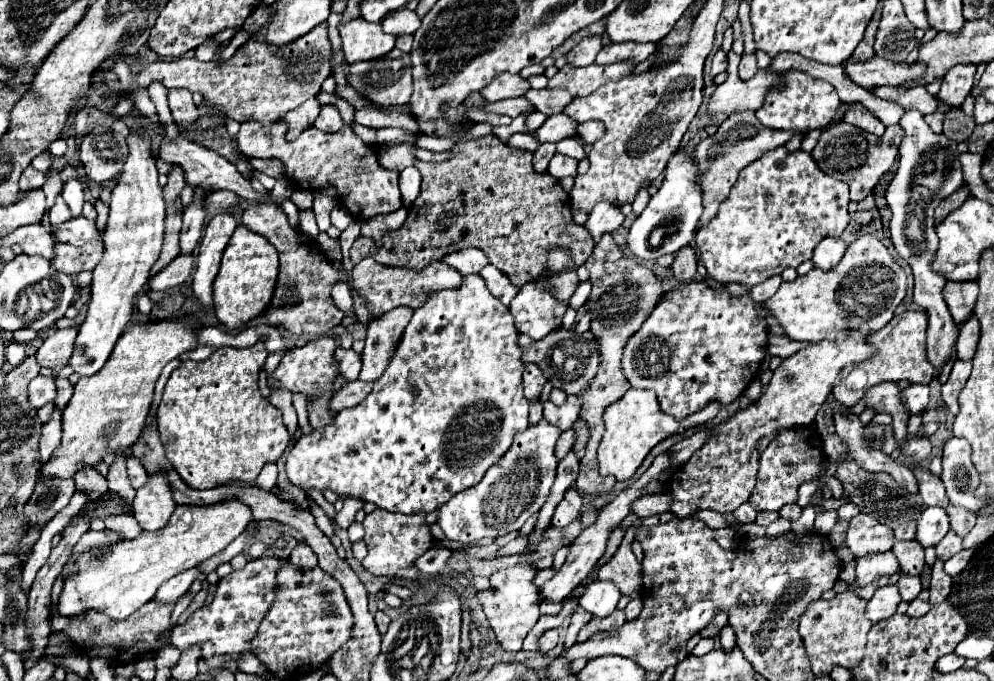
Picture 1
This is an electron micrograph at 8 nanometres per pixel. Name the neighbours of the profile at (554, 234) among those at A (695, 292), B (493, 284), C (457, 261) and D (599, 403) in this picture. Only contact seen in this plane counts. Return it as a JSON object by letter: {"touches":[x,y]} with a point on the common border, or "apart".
{"A":"apart","B":{"touches":[504,274]},"C":{"touches":[469,247]},"D":{"touches":[590,254]}}

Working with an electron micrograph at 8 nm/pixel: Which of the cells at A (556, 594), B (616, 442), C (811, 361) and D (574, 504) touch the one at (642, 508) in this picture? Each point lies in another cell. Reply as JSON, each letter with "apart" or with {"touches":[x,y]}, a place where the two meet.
{"A":{"touches":[634,501]},"B":"apart","C":{"touches":[670,498]},"D":"apart"}

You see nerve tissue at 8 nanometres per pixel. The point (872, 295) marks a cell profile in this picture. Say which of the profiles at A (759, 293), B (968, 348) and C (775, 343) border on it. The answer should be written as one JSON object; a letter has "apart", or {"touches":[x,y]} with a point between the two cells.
{"A":{"touches":[773,293]},"B":"apart","C":{"touches":[796,340]}}

